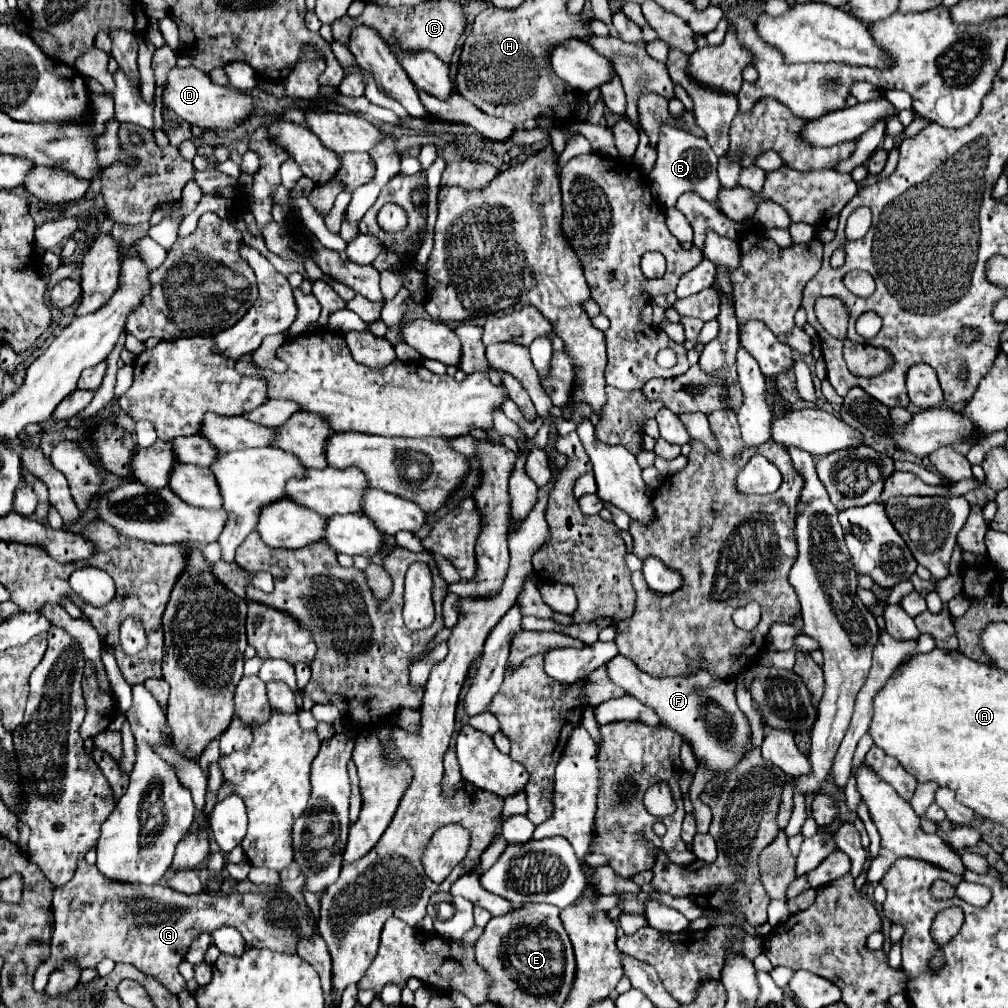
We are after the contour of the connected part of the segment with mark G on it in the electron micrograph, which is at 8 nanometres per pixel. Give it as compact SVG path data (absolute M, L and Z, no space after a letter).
M79 861L75 877L55 889L53 893L53 939L51 939L51 955L47 961L43 961L37 971L35 971L35 991L43 991L49 975L57 969L63 967L67 961L73 961L81 969L95 969L105 957L117 961L117 963L131 963L139 971L149 973L157 977L169 991L181 993L185 991L187 981L179 975L179 963L183 961L183 955L187 947L191 945L193 937L207 931L213 933L217 927L229 925L237 927L243 939L251 947L267 947L273 951L287 951L287 953L297 953L297 945L301 939L313 939L317 935L317 923L309 915L309 905L303 897L303 875L301 867L297 863L291 863L291 867L279 871L279 883L271 887L269 891L257 891L257 893L237 893L237 895L227 895L227 897L211 897L207 893L199 895L185 895L179 893L171 887L163 885L129 885L129 883L117 883L117 881L105 881L101 873L97 871L95 865L87 865L85 861Z

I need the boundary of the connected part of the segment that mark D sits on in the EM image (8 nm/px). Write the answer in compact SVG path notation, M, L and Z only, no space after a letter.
M177 65L173 69L169 69L167 83L161 89L161 103L163 103L163 107L175 111L187 123L207 127L207 129L211 129L211 127L231 129L253 113L253 99L249 95L245 95L237 89L231 89L231 87L213 85L209 75L195 67L179 69Z

